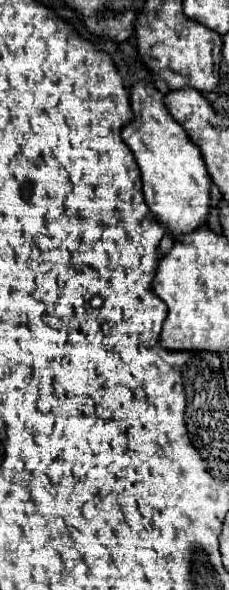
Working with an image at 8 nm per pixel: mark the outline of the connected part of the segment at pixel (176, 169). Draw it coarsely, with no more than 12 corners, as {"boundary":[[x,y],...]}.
{"boundary":[[139,81],[121,137],[173,237],[207,223],[199,147]]}

